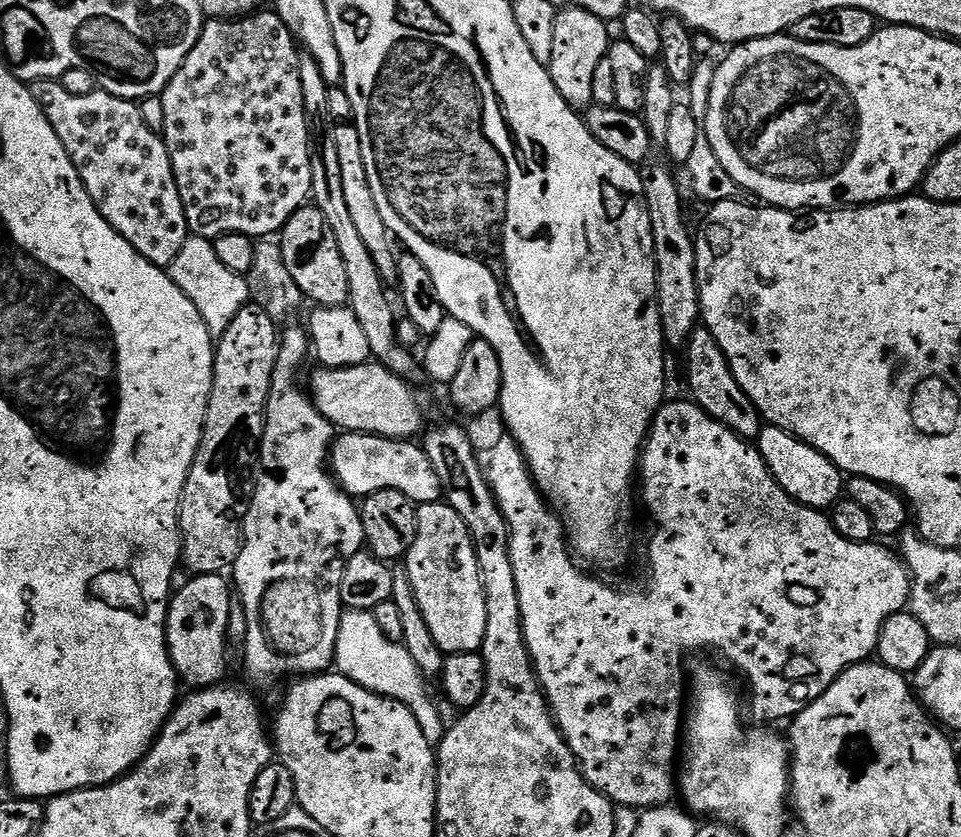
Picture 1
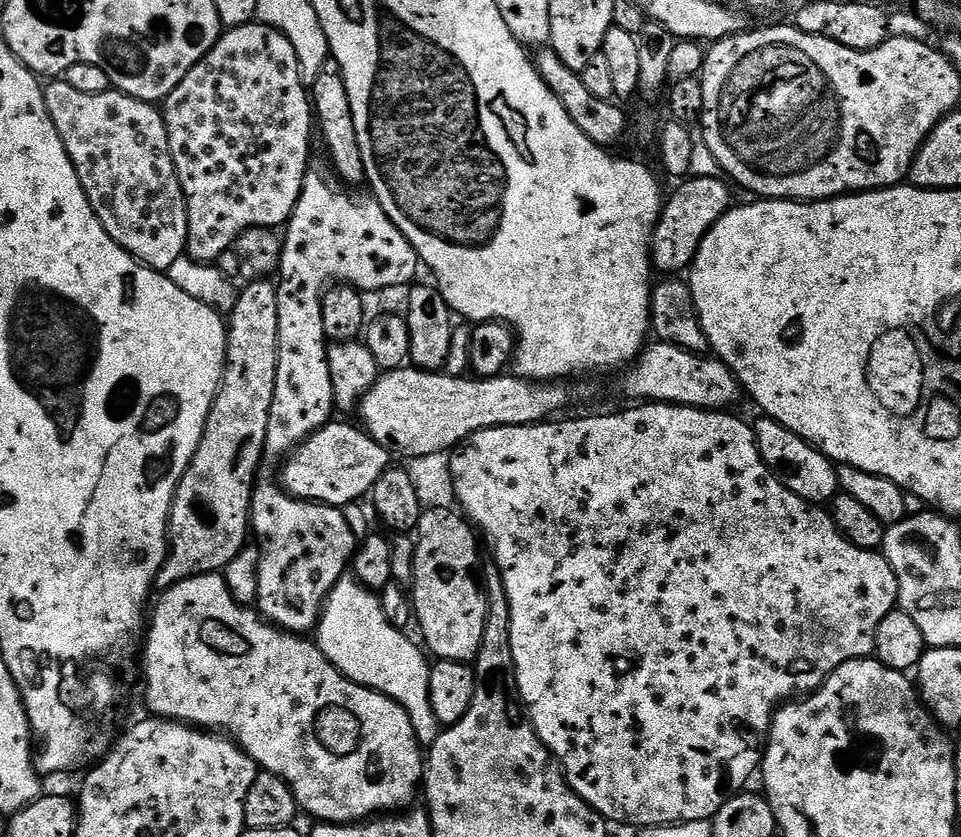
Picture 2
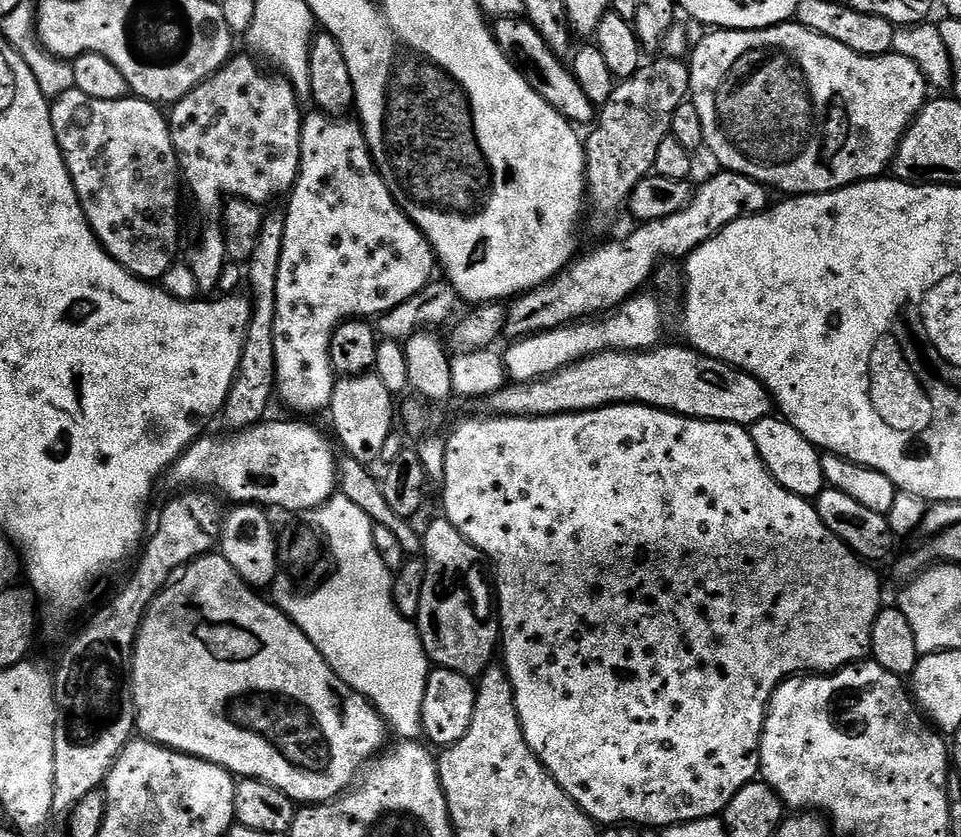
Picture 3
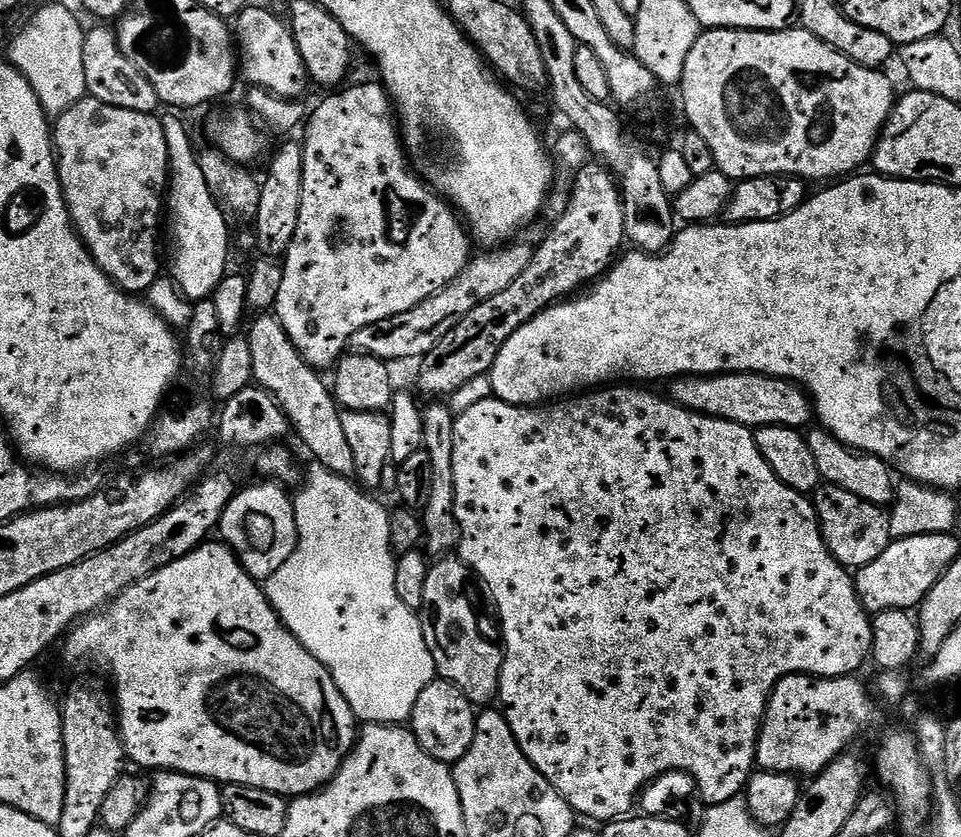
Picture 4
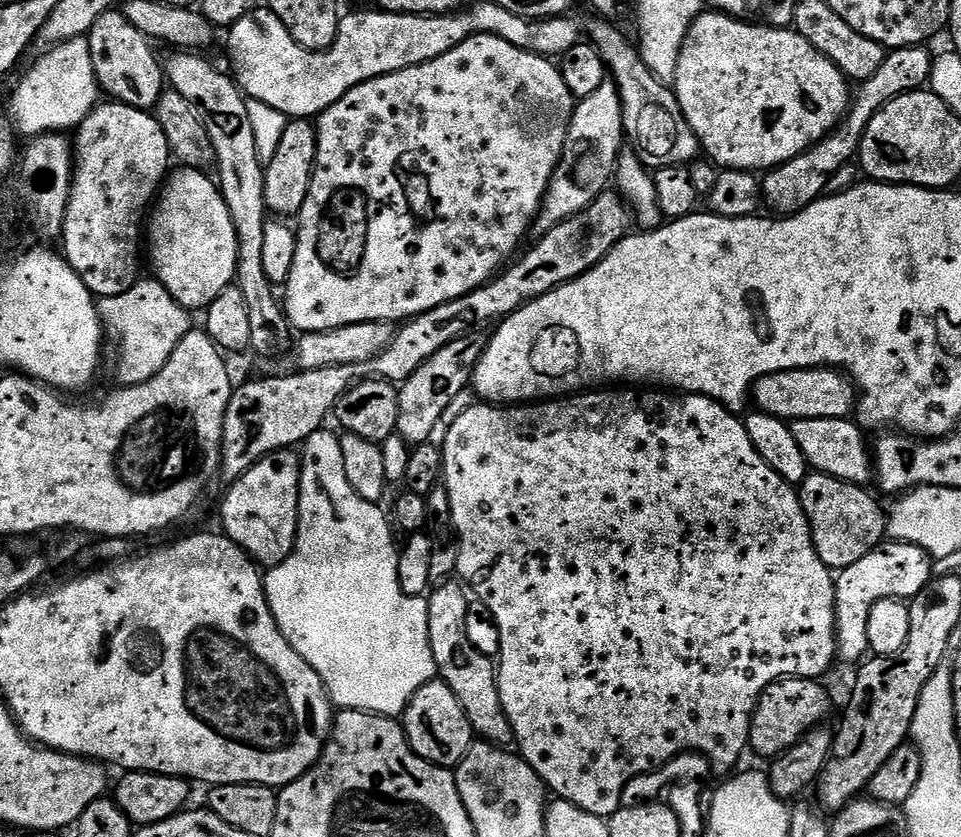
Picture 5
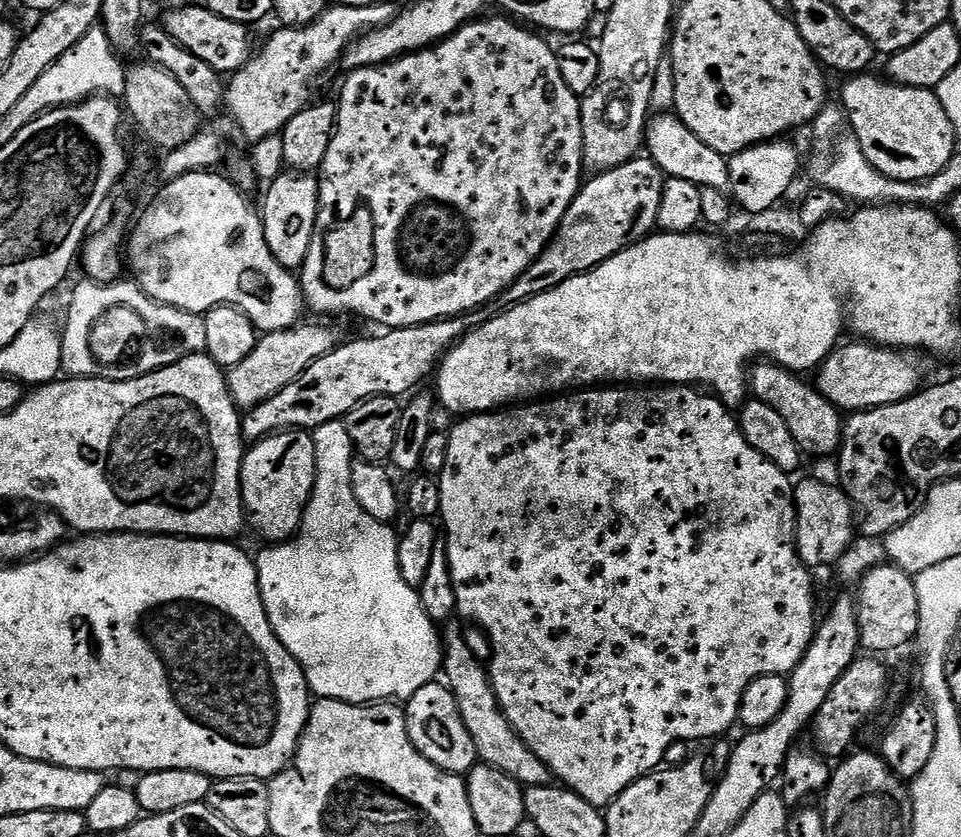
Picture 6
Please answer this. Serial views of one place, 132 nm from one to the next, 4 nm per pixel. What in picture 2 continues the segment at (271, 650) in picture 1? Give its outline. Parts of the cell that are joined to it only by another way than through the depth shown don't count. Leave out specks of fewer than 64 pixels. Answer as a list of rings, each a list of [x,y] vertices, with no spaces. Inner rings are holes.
[[[316,166],[309,167],[302,194],[294,206],[292,216],[283,233],[284,249],[280,255],[278,269],[278,378],[274,386],[274,402],[270,406],[270,422],[266,426],[266,442],[264,443],[263,463],[279,465],[293,450],[300,447],[312,433],[324,428],[333,419],[334,390],[330,382],[330,366],[328,365],[329,341],[324,335],[322,326],[322,302],[325,289],[329,286],[351,286],[363,294],[370,291],[383,290],[392,286],[409,286],[417,279],[416,271],[421,271],[420,257],[416,255],[414,246],[390,222],[386,210],[377,202],[375,196],[365,194],[355,200],[331,175],[319,172]],[[264,479],[252,490],[250,528],[260,549],[258,598],[255,607],[269,624],[275,624],[285,632],[311,633],[320,622],[324,602],[332,592],[332,587],[349,571],[358,543],[357,533],[353,532],[341,509],[311,500],[298,500],[288,495],[279,483],[271,484]]]

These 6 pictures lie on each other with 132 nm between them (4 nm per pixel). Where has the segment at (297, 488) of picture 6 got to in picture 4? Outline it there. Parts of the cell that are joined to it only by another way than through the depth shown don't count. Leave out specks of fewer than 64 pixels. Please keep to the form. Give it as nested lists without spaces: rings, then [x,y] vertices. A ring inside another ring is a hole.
[[[260,483],[264,484],[252,484],[237,491],[222,514],[218,532],[224,535],[223,543],[236,553],[240,565],[256,581],[266,582],[296,549],[296,506],[279,483]]]

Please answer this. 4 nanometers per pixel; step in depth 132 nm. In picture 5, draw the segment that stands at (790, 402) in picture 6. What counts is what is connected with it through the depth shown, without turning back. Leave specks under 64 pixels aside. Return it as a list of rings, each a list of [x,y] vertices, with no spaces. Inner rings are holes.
[[[806,418],[793,420],[790,427],[794,434],[794,442],[798,442],[798,450],[806,458],[809,469],[825,472],[847,484],[867,485],[874,476],[874,456],[864,449],[864,436],[861,425],[855,419],[831,420],[830,418]]]

